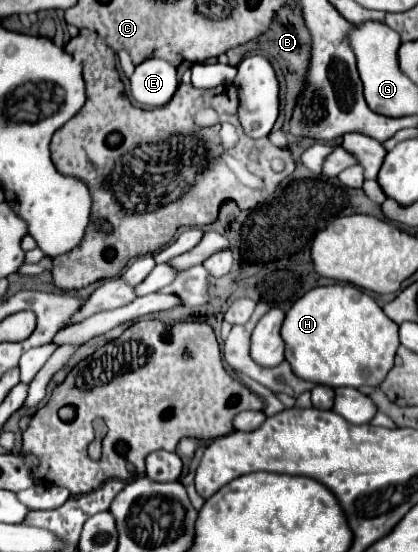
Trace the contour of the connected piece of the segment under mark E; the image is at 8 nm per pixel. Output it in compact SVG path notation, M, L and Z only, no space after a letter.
M148 59L130 77L130 93L142 107L166 105L178 87L176 67L162 59Z

